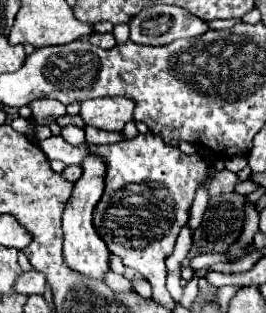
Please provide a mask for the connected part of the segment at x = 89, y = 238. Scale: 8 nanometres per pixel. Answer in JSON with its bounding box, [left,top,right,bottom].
[63,154,109,278]

